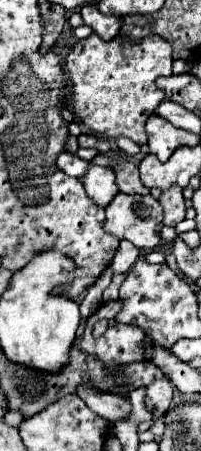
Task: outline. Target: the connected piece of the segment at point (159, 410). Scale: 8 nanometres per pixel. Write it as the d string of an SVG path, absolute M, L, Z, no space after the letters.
M159 379L153 381L147 387L147 397L145 397L145 405L147 409L155 415L161 417L163 413L167 413L167 409L171 407L171 399L173 399L173 387L169 383L169 379Z

